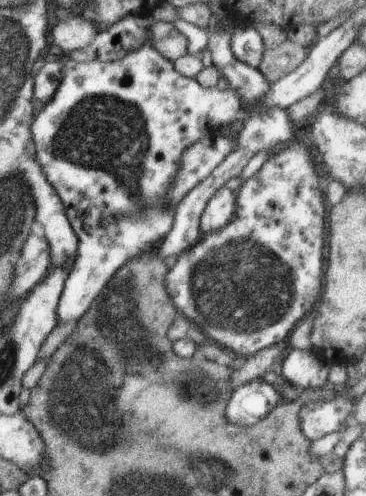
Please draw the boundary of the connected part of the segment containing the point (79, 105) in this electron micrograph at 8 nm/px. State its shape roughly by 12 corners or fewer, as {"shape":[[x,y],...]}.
{"shape":[[151,47],[66,57],[31,125],[79,238],[57,324],[172,230],[241,118]]}

